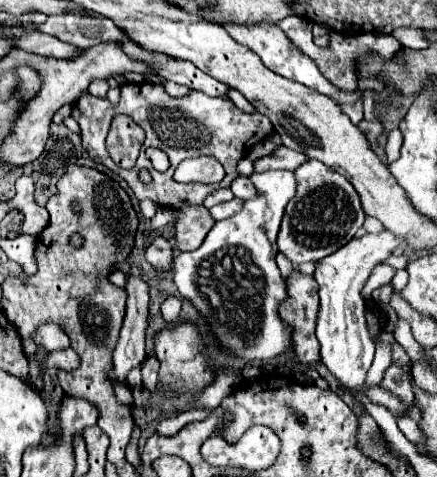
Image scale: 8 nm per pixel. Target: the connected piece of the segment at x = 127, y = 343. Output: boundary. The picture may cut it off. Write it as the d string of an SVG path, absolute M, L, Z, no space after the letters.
M128 276L126 292L128 292L128 308L120 340L114 350L114 372L120 384L130 390L126 376L146 358L144 336L148 326L148 284L136 276Z

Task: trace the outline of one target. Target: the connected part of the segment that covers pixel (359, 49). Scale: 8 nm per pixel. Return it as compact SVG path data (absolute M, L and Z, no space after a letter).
M330 32L332 36L332 42L328 48L312 48L308 54L310 58L318 64L320 72L324 72L324 76L336 84L338 88L342 90L354 90L356 88L356 82L358 78L354 76L356 70L354 70L354 62L358 56L362 54L368 54L368 52L380 52L382 58L392 58L396 54L396 50L400 48L398 40L390 34L348 34L348 32Z

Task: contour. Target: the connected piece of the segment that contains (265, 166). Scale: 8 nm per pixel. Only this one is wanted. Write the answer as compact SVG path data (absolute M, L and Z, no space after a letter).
M278 148L272 154L254 160L254 172L266 172L266 170L296 170L302 162L306 162L306 156L288 148Z

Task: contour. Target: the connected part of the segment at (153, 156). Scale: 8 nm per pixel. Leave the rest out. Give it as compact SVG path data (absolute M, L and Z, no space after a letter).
M146 148L146 156L148 160L152 162L152 166L158 170L158 172L164 172L166 168L170 168L170 160L168 160L168 154L160 148Z

